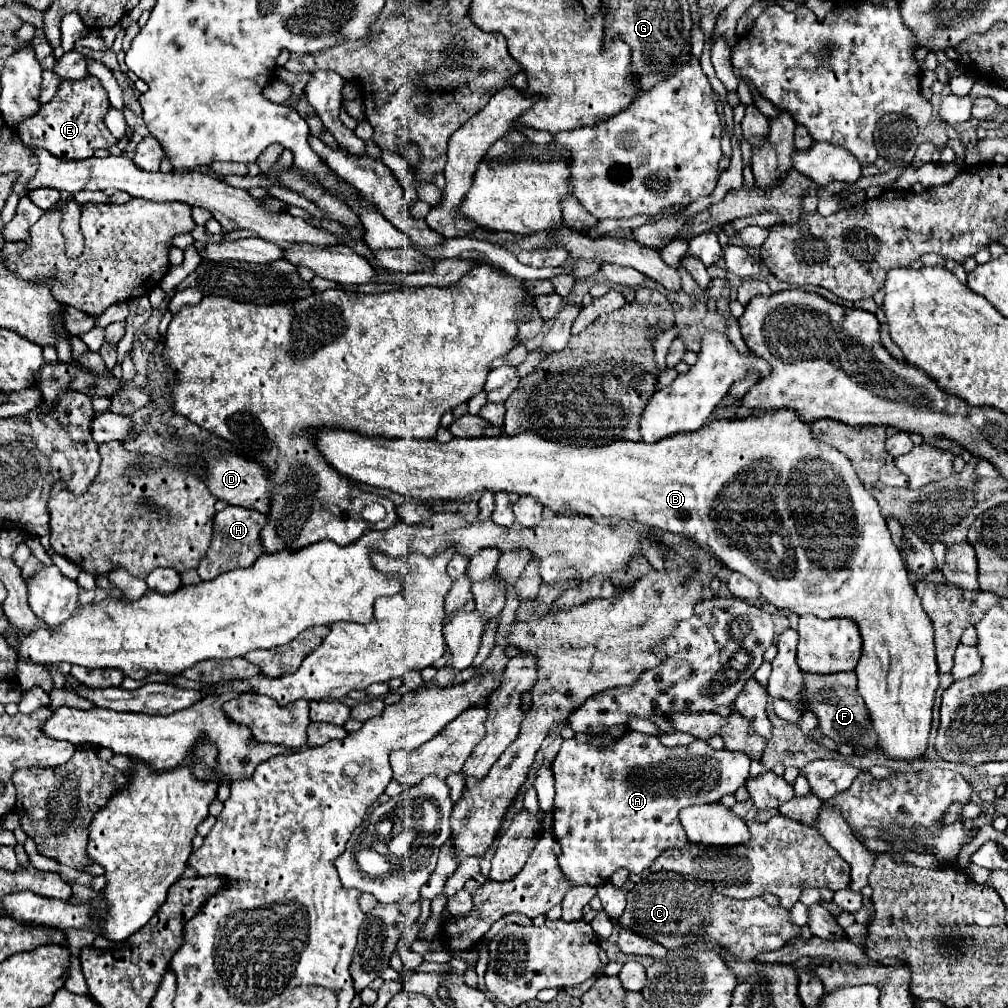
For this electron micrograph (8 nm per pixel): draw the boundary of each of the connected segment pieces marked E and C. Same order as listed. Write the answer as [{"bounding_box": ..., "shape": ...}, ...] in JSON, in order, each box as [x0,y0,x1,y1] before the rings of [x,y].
[{"bounding_box":[17,76,119,160],"shape":[[[95,76],[65,80],[51,102],[39,108],[39,114],[35,114],[35,118],[27,118],[27,122],[19,124],[17,134],[27,148],[45,148],[53,156],[65,160],[85,160],[91,158],[97,148],[111,148],[119,142],[103,124],[107,110],[107,94]]]},{"bounding_box":[619,872,799,960],"shape":[[[675,872],[647,874],[635,884],[635,888],[627,892],[627,908],[619,924],[647,938],[663,934],[693,934],[707,938],[727,946],[739,960],[753,960],[757,954],[778,950],[799,934],[799,926],[789,922],[789,912],[783,906],[769,906],[761,898],[733,900],[719,892],[711,892],[709,882]]]}]

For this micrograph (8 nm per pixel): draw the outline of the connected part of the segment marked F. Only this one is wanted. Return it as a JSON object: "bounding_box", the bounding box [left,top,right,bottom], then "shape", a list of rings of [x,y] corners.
{"bounding_box":[803,672,875,748],"shape":[[[837,672],[837,674],[805,674],[805,688],[803,688],[803,706],[805,710],[813,712],[819,720],[819,728],[825,736],[835,740],[837,744],[849,744],[849,746],[863,746],[863,748],[875,748],[875,734],[867,730],[869,718],[867,708],[857,692],[857,676],[855,672]]]}

